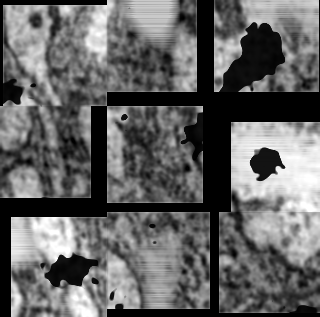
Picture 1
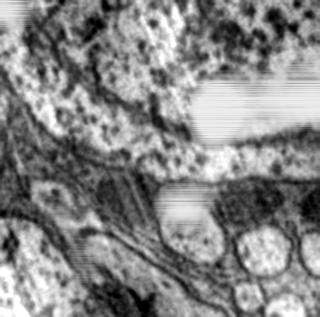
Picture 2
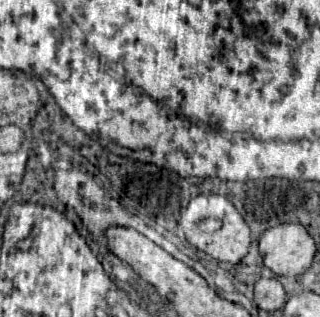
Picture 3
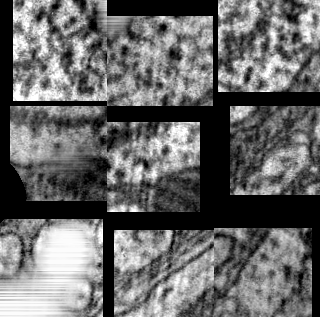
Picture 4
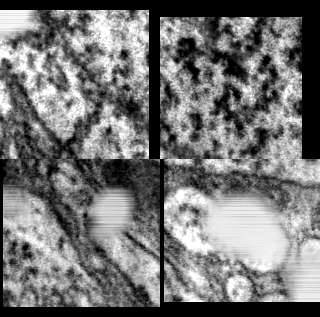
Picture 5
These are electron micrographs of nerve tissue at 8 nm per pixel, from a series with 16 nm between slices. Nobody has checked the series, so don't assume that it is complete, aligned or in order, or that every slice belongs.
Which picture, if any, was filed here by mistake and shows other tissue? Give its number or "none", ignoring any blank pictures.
1

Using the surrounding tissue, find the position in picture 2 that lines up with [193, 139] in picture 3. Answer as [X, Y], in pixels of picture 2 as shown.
[167, 143]

